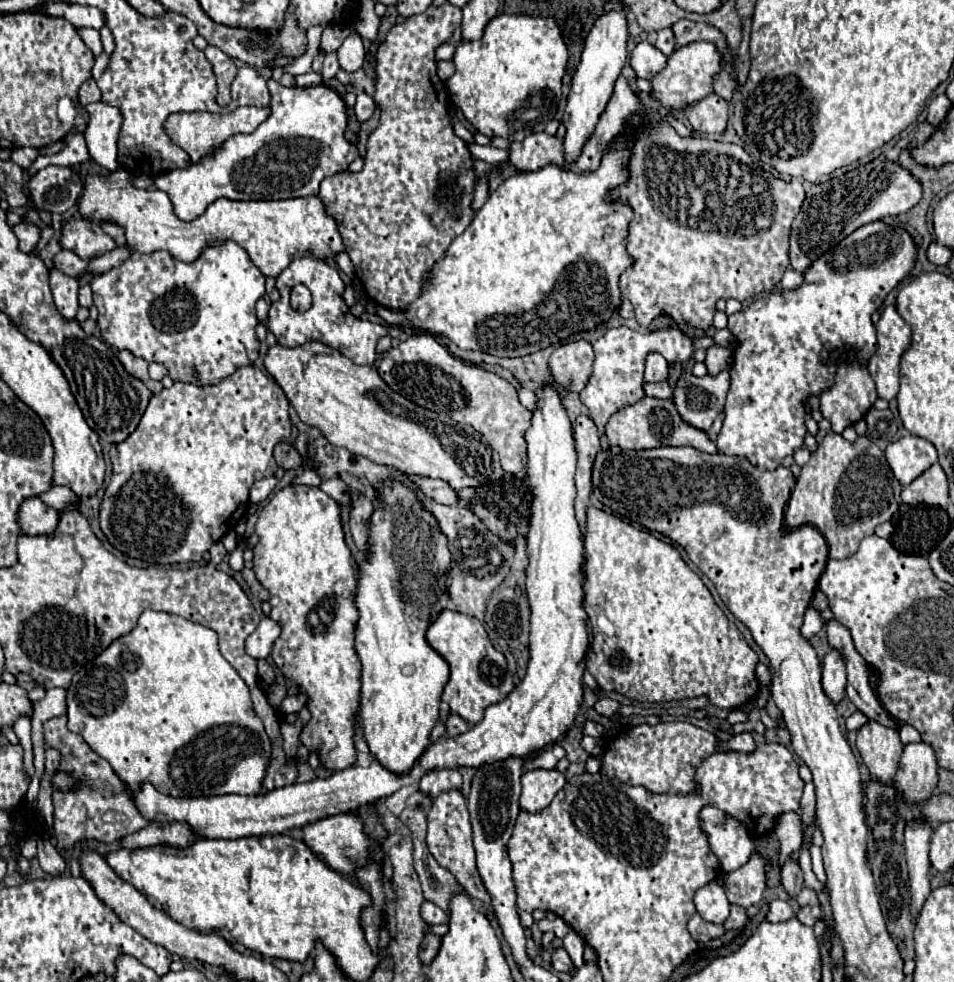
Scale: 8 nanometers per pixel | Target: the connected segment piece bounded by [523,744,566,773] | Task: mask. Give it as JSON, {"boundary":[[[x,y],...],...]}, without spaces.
{"boundary":[[[554,744],[551,749],[548,751],[543,752],[540,756],[537,756],[533,759],[533,761],[528,761],[524,765],[523,772],[527,772],[529,770],[535,770],[539,768],[543,769],[554,769],[558,763],[558,761],[566,756],[566,752],[558,744]]]}

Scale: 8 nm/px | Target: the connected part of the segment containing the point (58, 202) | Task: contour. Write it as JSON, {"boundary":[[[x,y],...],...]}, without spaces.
{"boundary":[[[48,165],[30,179],[30,195],[34,207],[50,213],[64,213],[74,207],[82,195],[82,189],[84,183],[80,173],[72,167]]]}

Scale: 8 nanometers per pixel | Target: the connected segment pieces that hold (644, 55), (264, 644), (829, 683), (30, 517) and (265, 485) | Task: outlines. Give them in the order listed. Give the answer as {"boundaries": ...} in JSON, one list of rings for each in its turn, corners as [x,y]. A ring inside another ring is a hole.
{"boundaries":[[[[640,41],[632,51],[632,69],[640,79],[652,79],[666,67],[666,57],[648,41]]],[[[264,617],[258,623],[256,631],[246,639],[246,653],[254,659],[268,659],[272,653],[272,645],[278,639],[280,631],[282,631],[282,627],[278,621]]],[[[830,649],[822,661],[822,687],[832,701],[840,701],[844,697],[846,663],[836,649]]],[[[26,499],[20,507],[20,527],[24,535],[52,535],[58,527],[60,513],[52,511],[42,499]]],[[[274,475],[256,481],[256,483],[252,485],[252,491],[250,491],[250,501],[252,501],[252,503],[260,503],[262,499],[266,499],[266,497],[274,491],[276,485],[278,485],[278,479],[276,479]]]]}

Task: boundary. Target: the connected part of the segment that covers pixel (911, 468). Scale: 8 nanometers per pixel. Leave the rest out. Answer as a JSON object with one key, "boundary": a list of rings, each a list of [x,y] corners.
{"boundary":[[[916,435],[902,437],[886,447],[886,461],[892,467],[894,477],[902,483],[908,485],[916,477],[920,477],[930,465],[938,463],[938,453],[936,447]]]}

